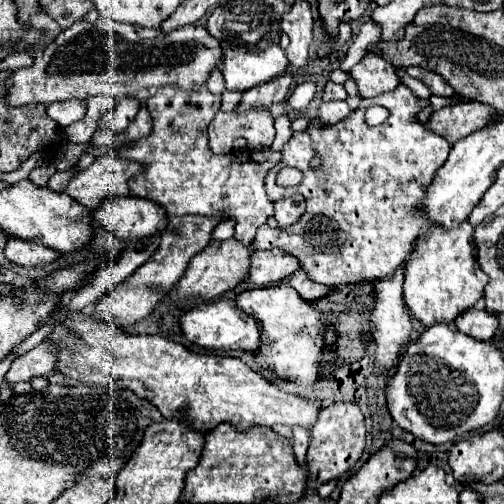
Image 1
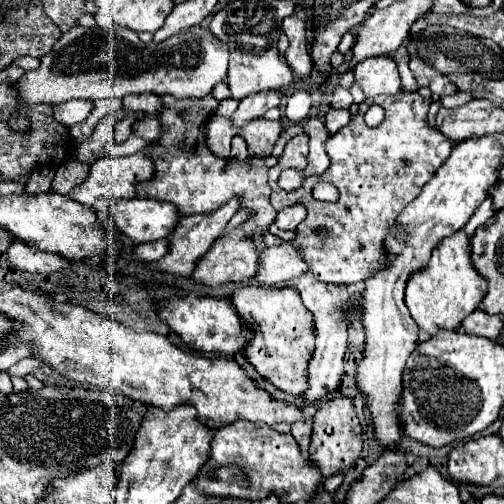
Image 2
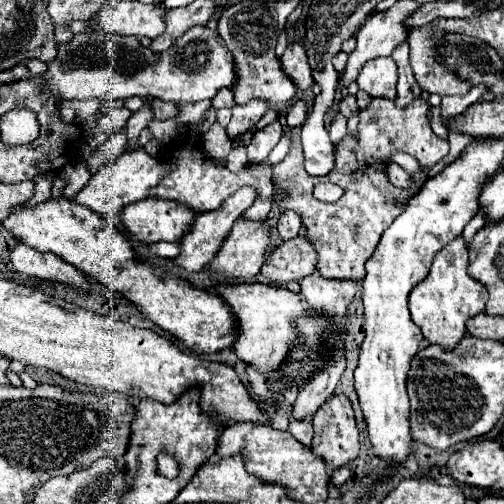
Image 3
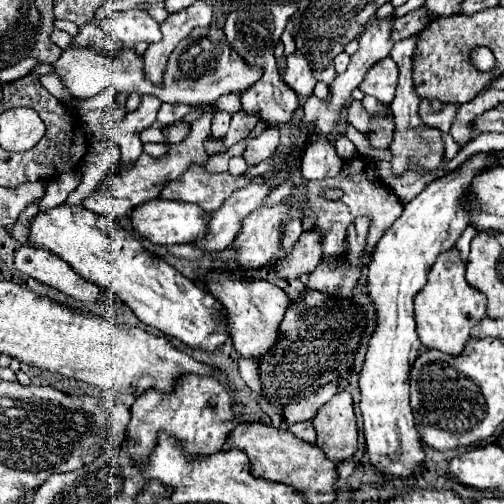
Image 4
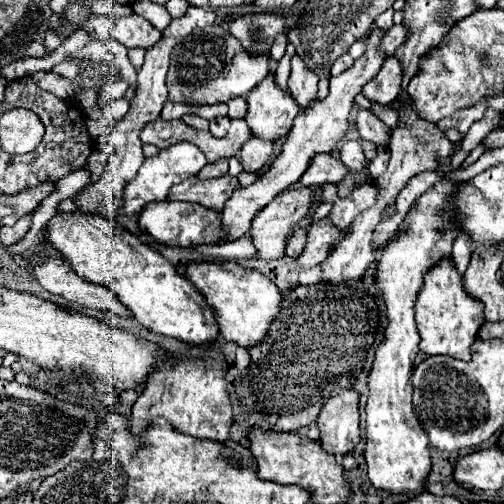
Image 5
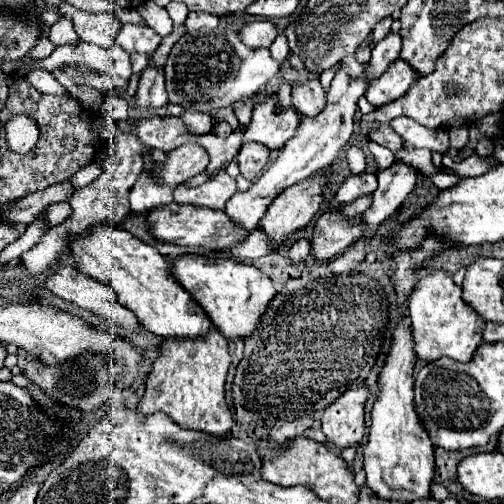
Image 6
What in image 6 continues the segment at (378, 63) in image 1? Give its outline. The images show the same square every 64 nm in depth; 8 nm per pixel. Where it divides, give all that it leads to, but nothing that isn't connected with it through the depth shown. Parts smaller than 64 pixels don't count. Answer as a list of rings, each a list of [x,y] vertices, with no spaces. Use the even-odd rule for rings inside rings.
[[[396,60],[386,74],[368,86],[366,98],[374,108],[380,108],[404,96],[404,92],[408,92],[408,86],[412,86],[418,78],[420,74],[408,62]]]

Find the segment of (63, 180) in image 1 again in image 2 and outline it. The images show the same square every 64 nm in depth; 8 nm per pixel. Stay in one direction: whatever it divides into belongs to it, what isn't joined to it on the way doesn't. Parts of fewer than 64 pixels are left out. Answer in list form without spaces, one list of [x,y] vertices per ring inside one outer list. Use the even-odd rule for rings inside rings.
[[[78,160],[66,162],[56,170],[54,182],[52,182],[52,190],[60,192],[60,194],[68,194],[76,184],[82,184],[82,180],[86,180],[88,176],[88,164],[82,164]]]

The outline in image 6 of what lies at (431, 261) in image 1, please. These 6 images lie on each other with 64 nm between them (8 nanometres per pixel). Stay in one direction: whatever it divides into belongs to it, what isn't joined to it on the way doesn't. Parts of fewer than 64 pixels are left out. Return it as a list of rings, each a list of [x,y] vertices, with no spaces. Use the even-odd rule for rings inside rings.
[[[438,270],[432,272],[430,276],[422,276],[414,292],[410,294],[408,310],[414,338],[414,352],[420,360],[432,362],[442,356],[448,356],[458,362],[472,360],[476,348],[482,342],[484,320],[462,300],[462,288],[458,288],[446,272]]]

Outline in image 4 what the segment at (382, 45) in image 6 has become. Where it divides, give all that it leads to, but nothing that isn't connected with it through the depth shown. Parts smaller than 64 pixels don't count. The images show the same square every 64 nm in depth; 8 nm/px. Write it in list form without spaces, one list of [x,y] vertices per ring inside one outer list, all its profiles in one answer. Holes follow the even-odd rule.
[[[418,8],[418,10],[394,20],[392,22],[392,40],[400,42],[404,38],[410,38],[412,34],[416,34],[424,28],[426,20],[428,20],[428,12],[424,12],[424,8]]]

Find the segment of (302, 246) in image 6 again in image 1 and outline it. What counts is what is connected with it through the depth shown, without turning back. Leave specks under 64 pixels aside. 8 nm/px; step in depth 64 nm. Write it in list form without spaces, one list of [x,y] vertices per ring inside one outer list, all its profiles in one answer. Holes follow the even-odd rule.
[[[294,194],[294,196],[286,198],[286,200],[276,202],[274,210],[276,210],[274,218],[278,220],[278,226],[292,226],[306,212],[304,198],[300,194]]]

